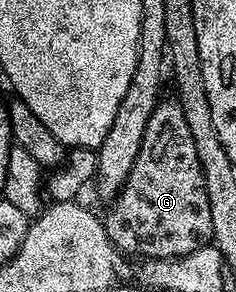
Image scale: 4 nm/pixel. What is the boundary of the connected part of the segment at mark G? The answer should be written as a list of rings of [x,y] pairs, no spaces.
[[[158,101],[151,119],[147,119],[147,131],[143,131],[143,147],[139,147],[139,155],[135,155],[135,163],[131,163],[131,175],[127,175],[123,187],[108,209],[109,214],[103,217],[105,230],[113,246],[121,250],[122,254],[134,253],[137,259],[181,257],[210,244],[213,236],[211,203],[207,203],[199,151],[195,151],[195,139],[191,137],[191,127],[187,127],[187,115],[183,113],[180,101]]]

